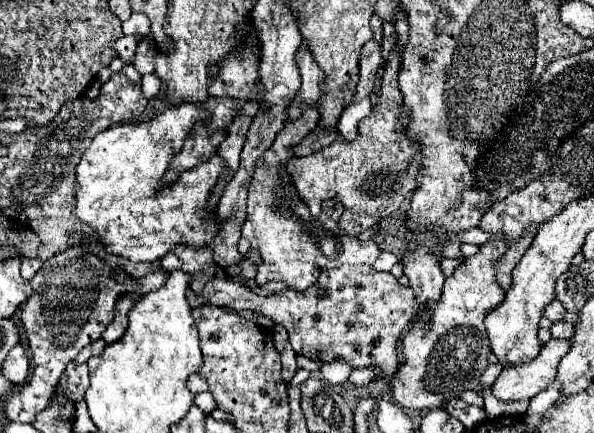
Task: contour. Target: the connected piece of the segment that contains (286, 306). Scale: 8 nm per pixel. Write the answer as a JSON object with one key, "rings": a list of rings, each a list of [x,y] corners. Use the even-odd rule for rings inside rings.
{"rings":[[[365,264],[325,270],[323,274],[319,274],[317,282],[303,292],[281,290],[273,296],[259,296],[257,292],[251,292],[247,286],[243,286],[239,282],[215,278],[205,286],[203,296],[197,296],[191,290],[187,290],[187,300],[189,300],[191,308],[199,308],[201,304],[213,304],[219,308],[233,308],[233,310],[247,308],[247,310],[261,312],[261,314],[273,318],[273,322],[287,328],[289,342],[299,356],[307,356],[311,360],[319,360],[319,362],[345,360],[351,368],[371,366],[371,368],[377,368],[381,372],[381,376],[385,376],[385,378],[397,370],[397,342],[403,336],[409,322],[413,320],[413,316],[417,314],[415,292],[409,286],[401,286],[391,272],[377,272],[375,268],[365,266]]]}

